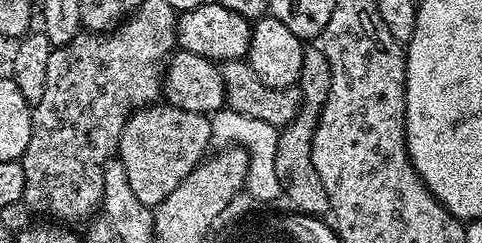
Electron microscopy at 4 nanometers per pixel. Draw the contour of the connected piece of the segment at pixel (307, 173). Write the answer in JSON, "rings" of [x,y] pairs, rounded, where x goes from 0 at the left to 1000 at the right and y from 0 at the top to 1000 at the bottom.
{"rings":[[[664,193],[629,198],[631,259],[622,259],[622,325],[614,362],[622,374],[627,420],[614,490],[583,519],[573,588],[573,737],[581,737],[585,811],[602,823],[612,864],[622,877],[676,885],[685,877],[680,802],[672,786],[672,753],[664,753],[664,720],[656,720],[656,687],[647,687],[647,556],[660,519],[664,473],[672,457],[672,424],[680,407],[680,374],[689,358],[689,276],[680,276],[680,243]]]}

